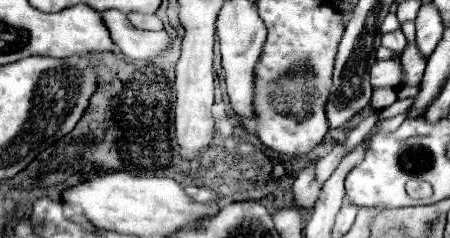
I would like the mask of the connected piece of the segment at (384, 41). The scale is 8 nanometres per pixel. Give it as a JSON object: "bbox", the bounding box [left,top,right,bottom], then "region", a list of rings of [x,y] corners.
{"bbox":[381,28,407,52],"region":[[[401,28],[381,36],[381,46],[390,50],[402,52],[406,45],[407,40]]]}

